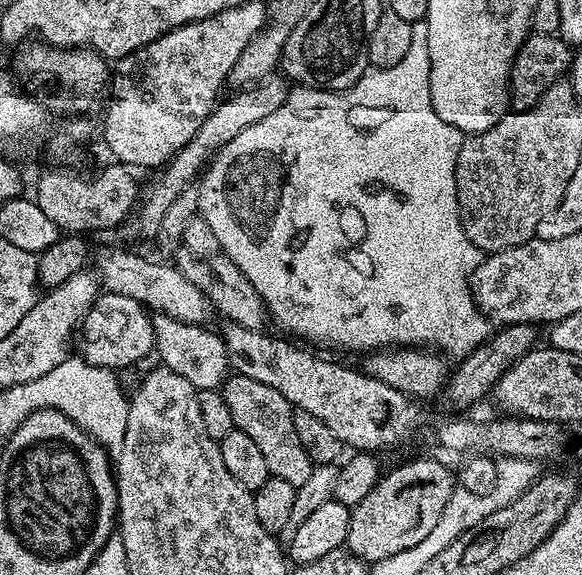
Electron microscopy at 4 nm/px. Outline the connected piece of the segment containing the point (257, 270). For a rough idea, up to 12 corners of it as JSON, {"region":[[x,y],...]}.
{"region":[[428,28],[291,89],[213,163],[271,323],[342,350],[490,338]]}

